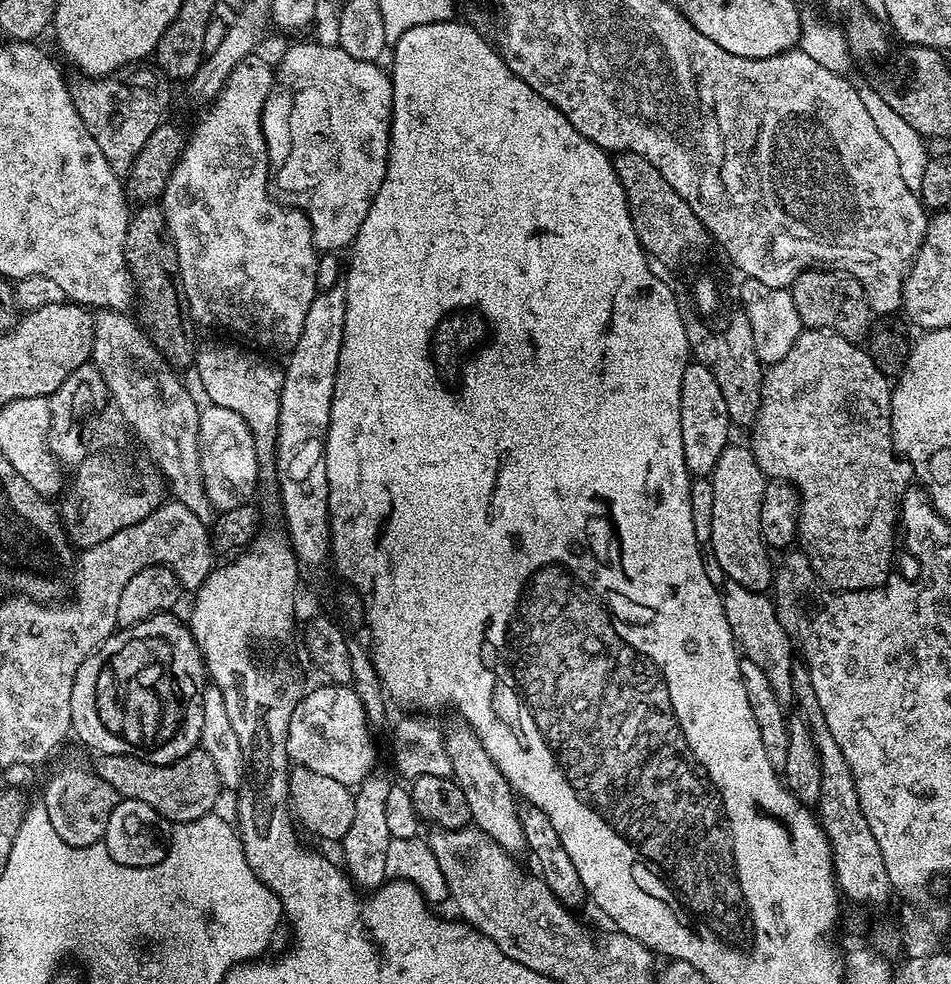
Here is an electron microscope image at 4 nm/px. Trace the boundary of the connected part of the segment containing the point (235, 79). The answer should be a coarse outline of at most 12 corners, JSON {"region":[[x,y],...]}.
{"region":[[249,58],[162,207],[191,319],[292,353],[311,224],[270,198],[274,68]]}

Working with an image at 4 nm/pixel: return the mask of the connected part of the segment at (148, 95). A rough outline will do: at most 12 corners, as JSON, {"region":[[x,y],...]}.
{"region":[[148,66],[80,78],[72,101],[110,170],[126,174],[172,104]]}

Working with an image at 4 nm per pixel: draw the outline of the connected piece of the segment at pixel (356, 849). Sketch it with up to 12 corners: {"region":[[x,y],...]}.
{"region":[[371,774],[356,788],[353,821],[340,841],[353,884],[387,881],[394,837],[390,782]]}

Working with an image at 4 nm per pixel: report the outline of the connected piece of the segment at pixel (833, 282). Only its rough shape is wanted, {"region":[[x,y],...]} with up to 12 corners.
{"region":[[809,268],[791,286],[805,329],[853,342],[874,313],[848,272]]}

